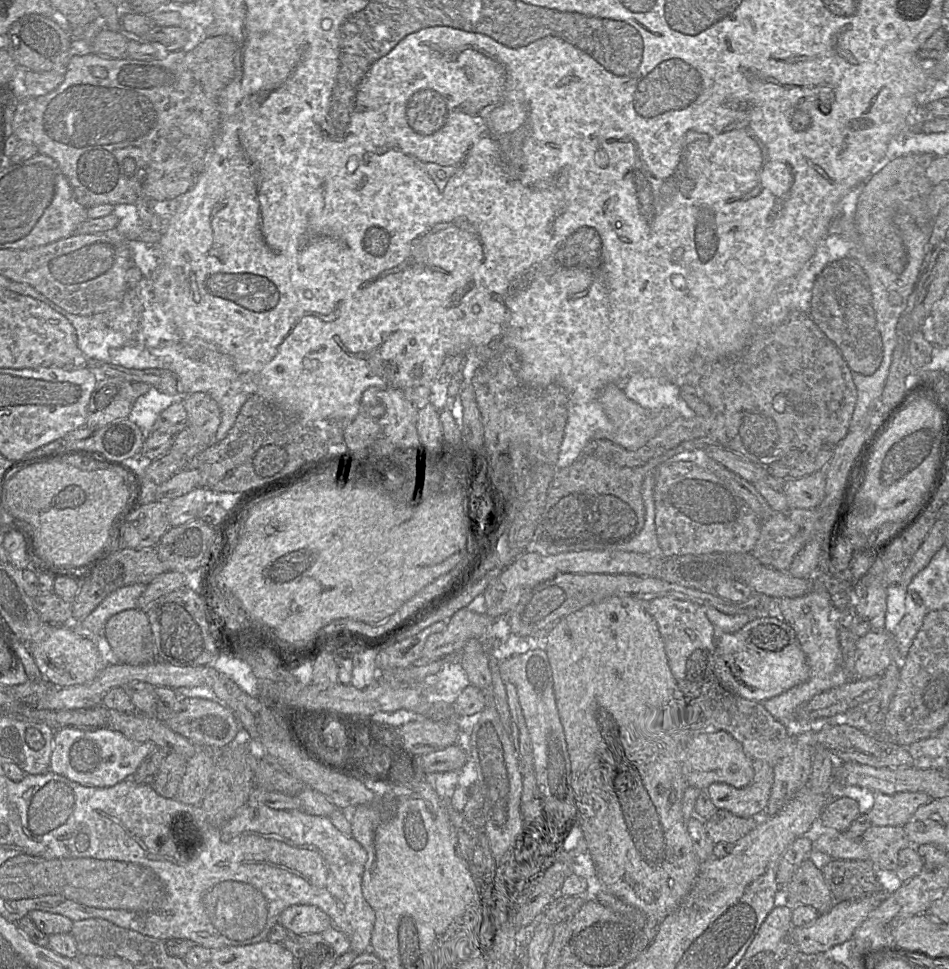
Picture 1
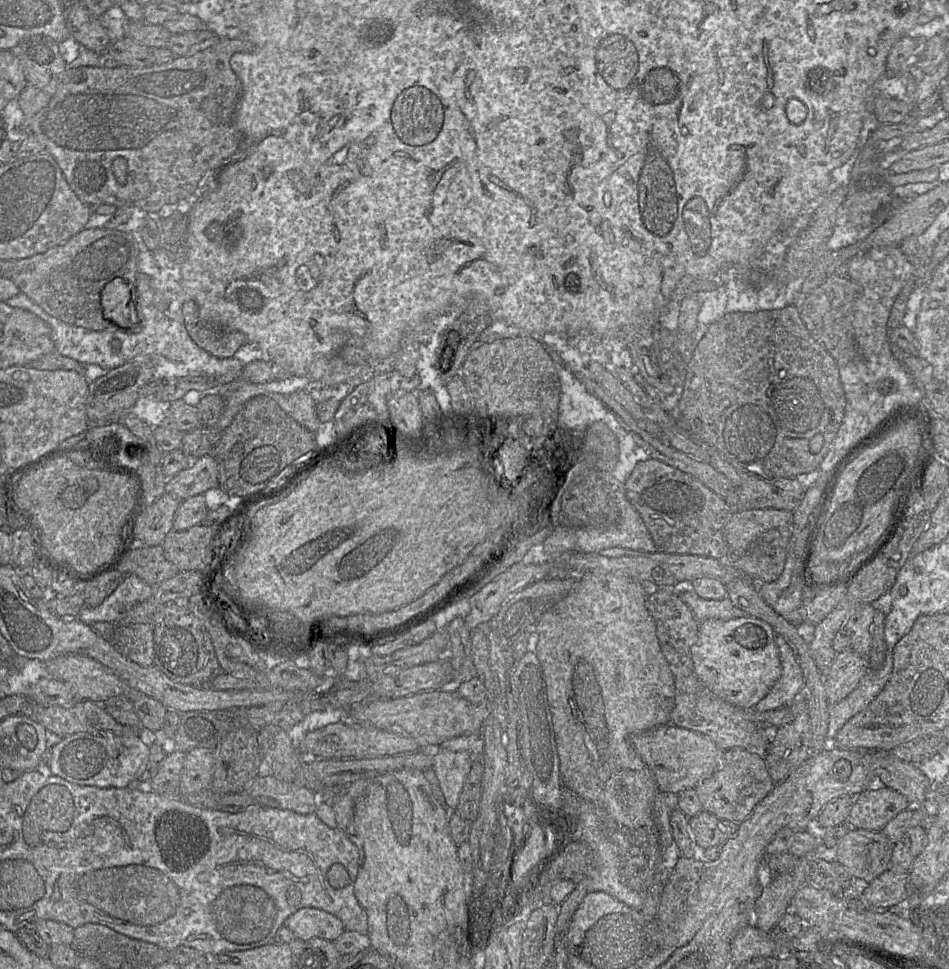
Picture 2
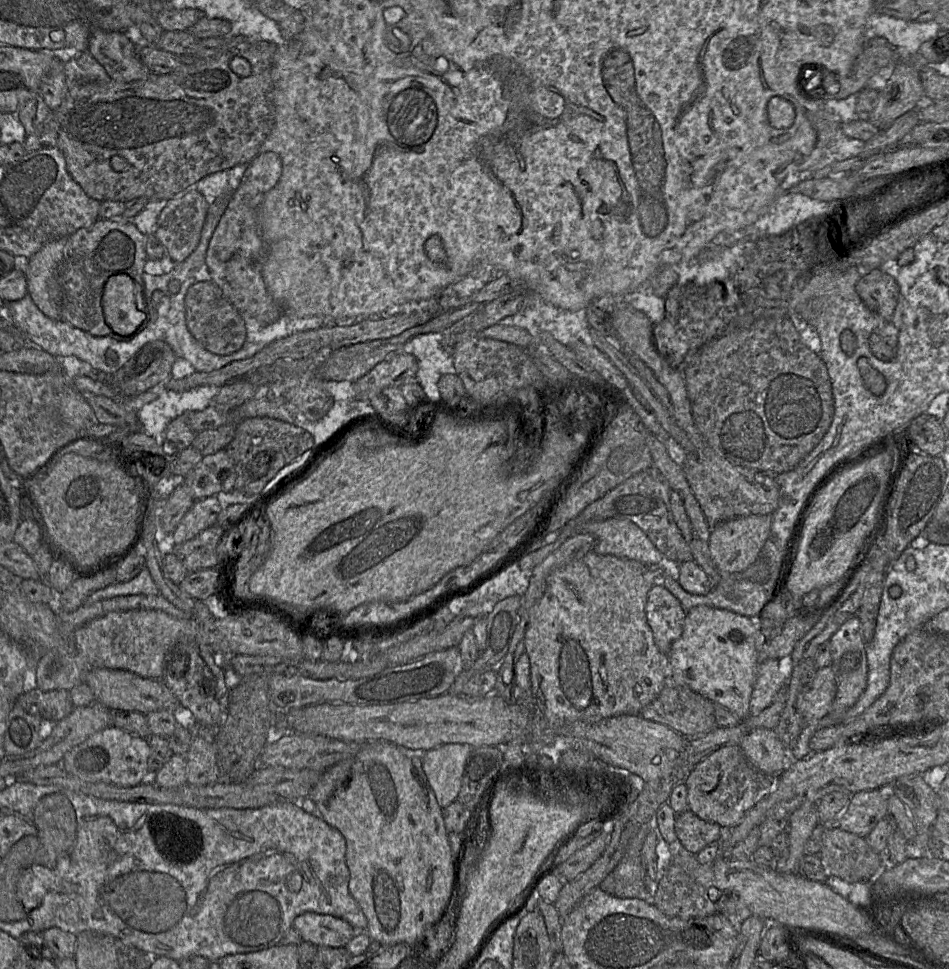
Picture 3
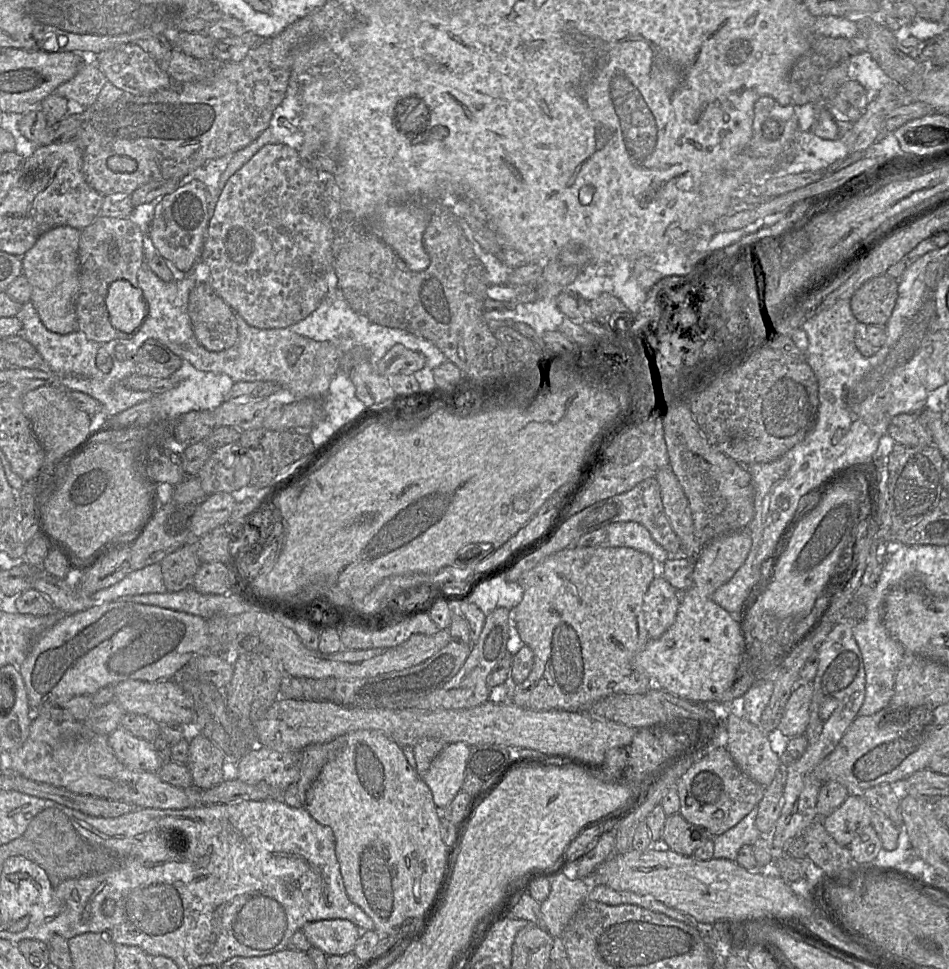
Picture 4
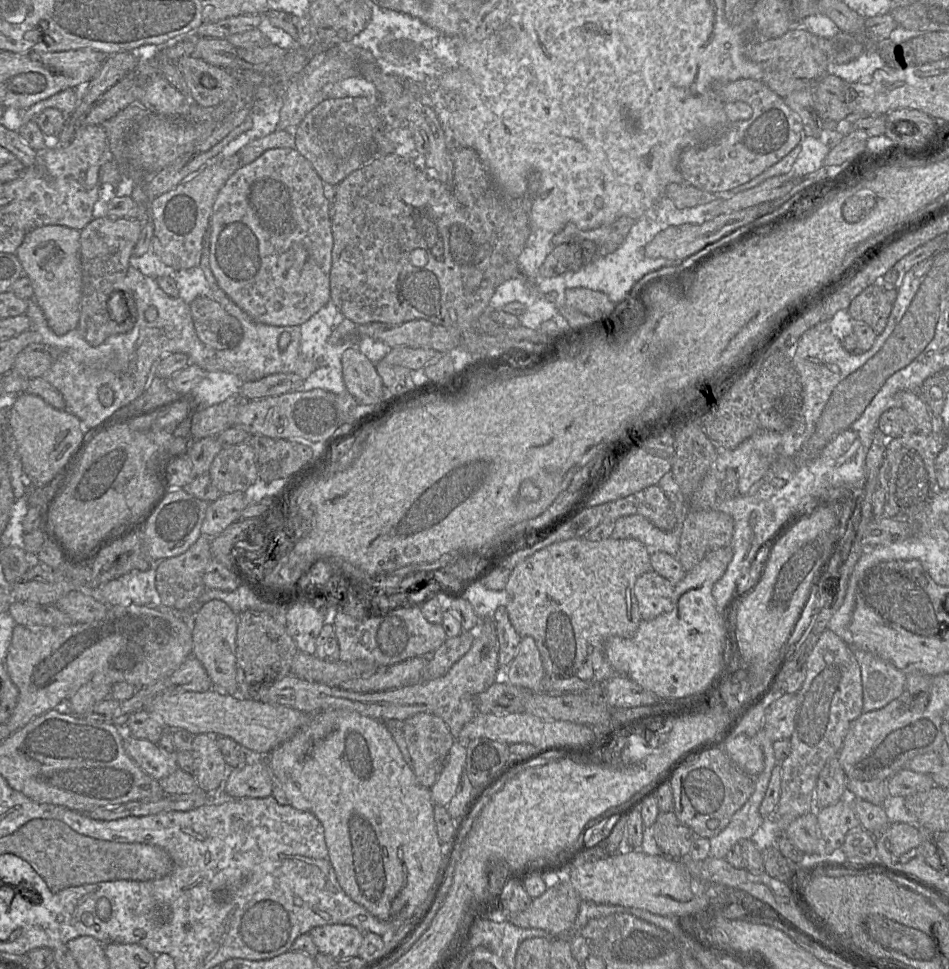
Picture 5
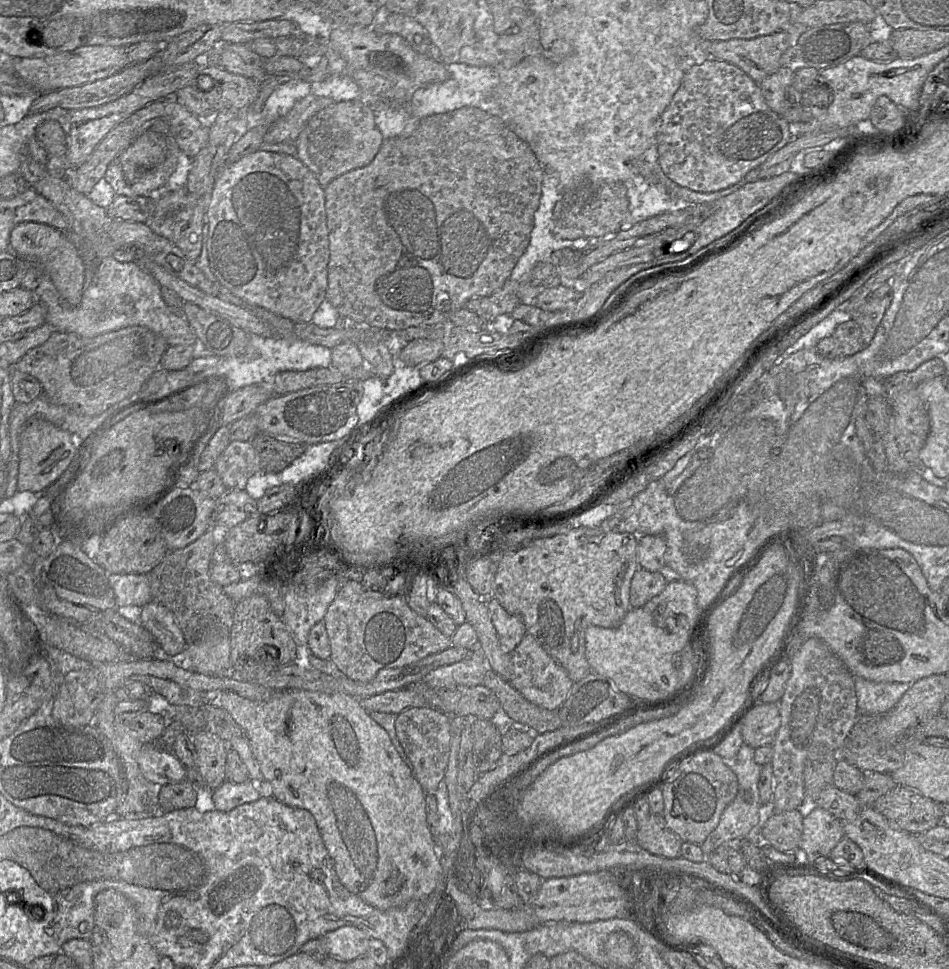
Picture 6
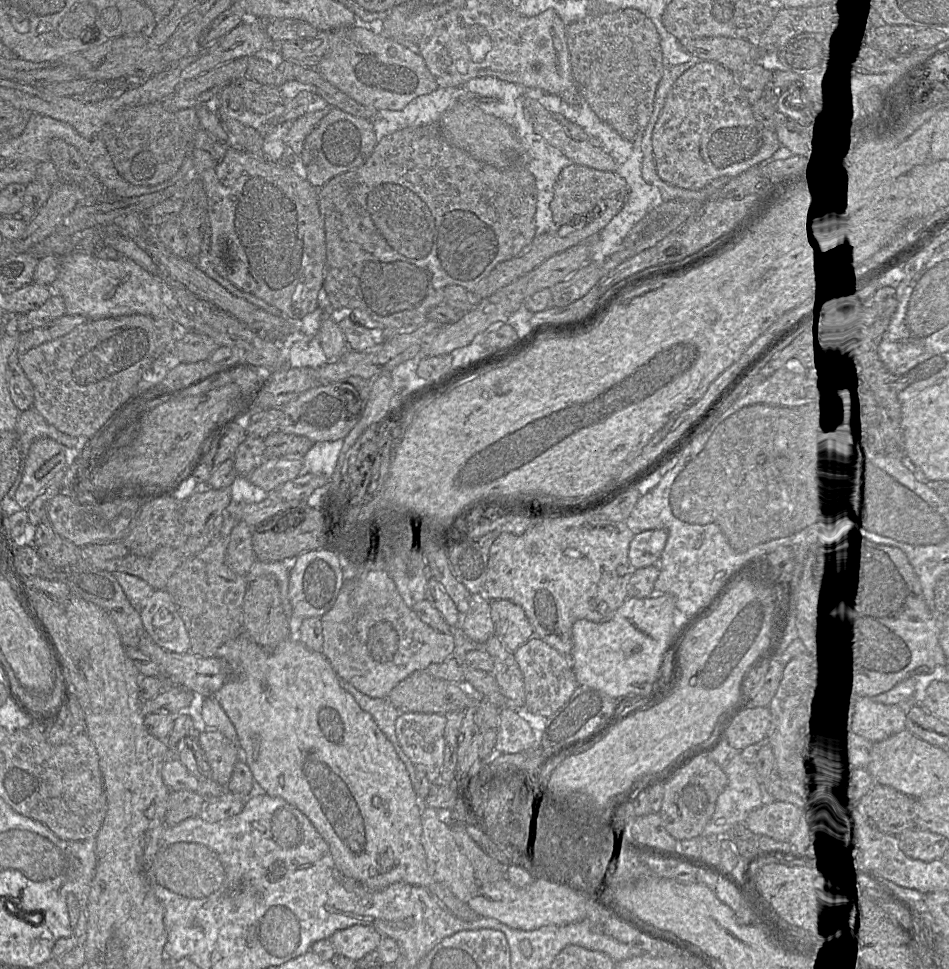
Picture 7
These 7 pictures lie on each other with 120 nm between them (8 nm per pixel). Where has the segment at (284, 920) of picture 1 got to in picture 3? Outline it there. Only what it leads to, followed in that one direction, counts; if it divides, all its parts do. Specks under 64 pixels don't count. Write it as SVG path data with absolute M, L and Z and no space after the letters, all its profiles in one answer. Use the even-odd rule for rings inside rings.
M306 912L293 922L302 941L317 947L345 947L354 937L354 928L345 920L332 915Z

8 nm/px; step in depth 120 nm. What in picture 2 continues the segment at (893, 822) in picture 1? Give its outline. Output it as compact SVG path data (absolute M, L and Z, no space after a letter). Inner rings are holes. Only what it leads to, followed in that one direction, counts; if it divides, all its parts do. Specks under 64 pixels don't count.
M874 775L869 778L867 789L853 797L854 803L846 823L854 829L881 831L890 820L910 806L904 795L884 786Z

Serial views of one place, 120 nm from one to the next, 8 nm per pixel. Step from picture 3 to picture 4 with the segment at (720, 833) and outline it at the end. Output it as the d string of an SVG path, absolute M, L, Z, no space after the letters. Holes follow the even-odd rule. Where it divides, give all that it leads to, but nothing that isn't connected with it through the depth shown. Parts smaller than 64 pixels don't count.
M679 813L667 816L662 839L669 849L683 856L692 856L709 839L710 832L702 826L687 822Z

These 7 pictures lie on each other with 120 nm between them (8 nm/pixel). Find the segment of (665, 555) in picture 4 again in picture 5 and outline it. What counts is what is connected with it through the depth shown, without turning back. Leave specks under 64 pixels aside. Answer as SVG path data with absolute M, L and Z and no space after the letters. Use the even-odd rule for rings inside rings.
M634 514L615 521L611 538L636 539L648 547L649 553L662 551L677 558L681 529L682 524L678 520L673 530L663 531L642 515Z

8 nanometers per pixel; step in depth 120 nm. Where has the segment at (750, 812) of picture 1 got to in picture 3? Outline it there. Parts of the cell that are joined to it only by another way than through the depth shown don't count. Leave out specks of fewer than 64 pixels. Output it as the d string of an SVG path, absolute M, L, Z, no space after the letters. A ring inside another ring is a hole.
M731 745L714 751L699 762L685 780L685 785L688 810L706 822L733 828L753 806L774 790L776 777L757 770L739 745Z

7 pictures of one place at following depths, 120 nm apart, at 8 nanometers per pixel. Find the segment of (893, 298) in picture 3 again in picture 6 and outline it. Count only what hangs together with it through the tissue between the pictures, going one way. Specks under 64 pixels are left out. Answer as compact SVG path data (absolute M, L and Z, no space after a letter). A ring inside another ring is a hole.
M892 295L881 299L869 298L852 312L852 319L858 323L862 333L862 349L872 341L876 330L892 300Z

